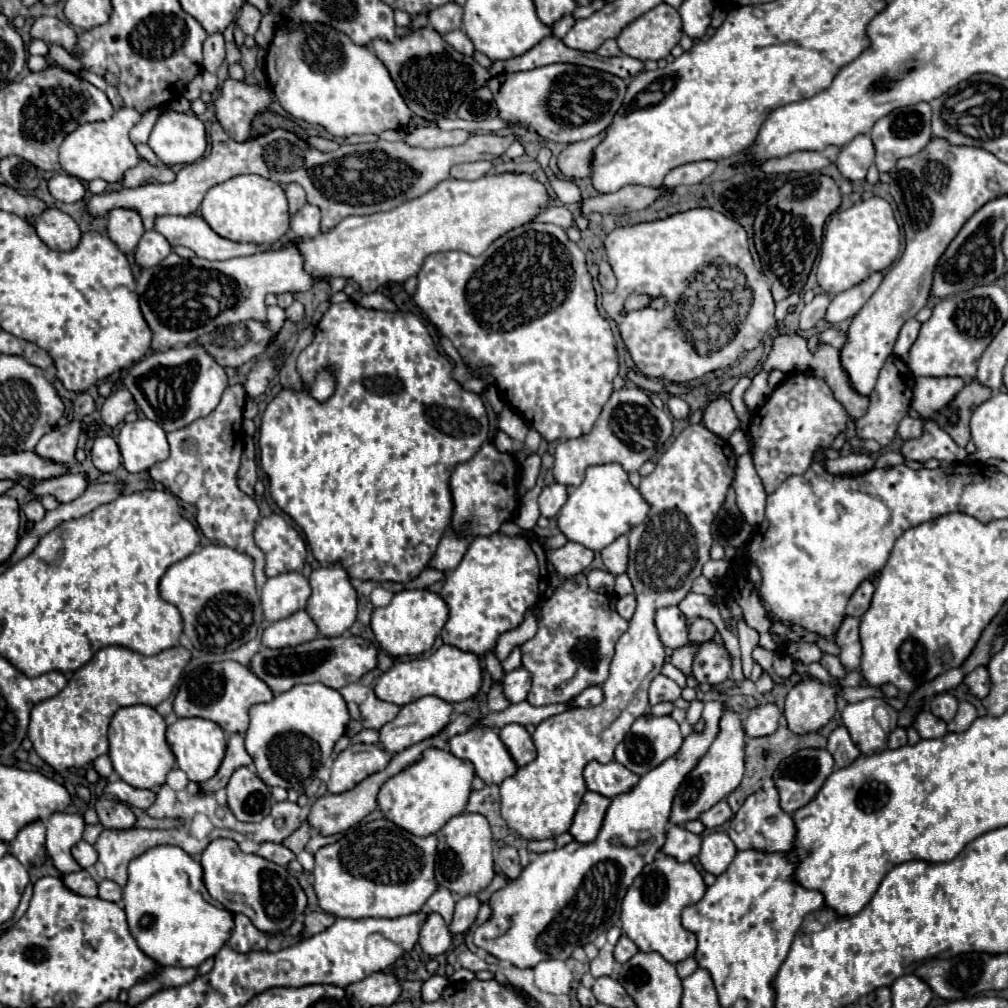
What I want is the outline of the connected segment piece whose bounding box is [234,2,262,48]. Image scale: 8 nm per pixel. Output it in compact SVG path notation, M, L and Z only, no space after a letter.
M244 4L242 10L240 10L240 16L234 24L234 40L236 40L236 46L240 48L244 44L244 38L246 36L254 36L258 26L260 26L260 20L262 20L262 14L258 12L258 8L254 8L252 4Z

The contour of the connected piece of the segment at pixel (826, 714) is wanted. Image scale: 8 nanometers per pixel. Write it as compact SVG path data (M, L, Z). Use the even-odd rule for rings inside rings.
M804 680L786 696L784 718L794 734L818 732L836 712L836 688L818 680Z

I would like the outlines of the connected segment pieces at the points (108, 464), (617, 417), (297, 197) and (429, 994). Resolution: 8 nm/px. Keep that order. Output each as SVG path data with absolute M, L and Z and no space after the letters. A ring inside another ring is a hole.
M98 436L94 440L90 458L92 458L94 466L100 472L114 472L120 466L120 462L122 462L118 444L116 444L116 440L112 436Z
M620 388L614 390L604 404L592 430L580 438L560 440L554 452L554 478L566 486L580 486L584 472L594 464L618 462L626 472L640 470L640 466L650 460L672 436L672 418L664 410L658 410L648 394L640 388Z
M288 184L284 188L284 192L288 198L288 212L290 212L290 216L294 216L306 204L306 194L304 194L302 186L298 186L298 184Z
M438 974L430 976L430 978L422 984L422 1000L424 1000L424 1002L434 1002L434 1000L438 1000L446 984L448 984L448 978L438 976Z

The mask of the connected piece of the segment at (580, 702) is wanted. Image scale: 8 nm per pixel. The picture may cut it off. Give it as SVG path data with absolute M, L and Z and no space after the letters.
M590 686L580 696L576 696L576 700L572 700L572 704L580 706L580 708L588 708L588 706L598 706L602 700L604 700L602 688L600 686Z

